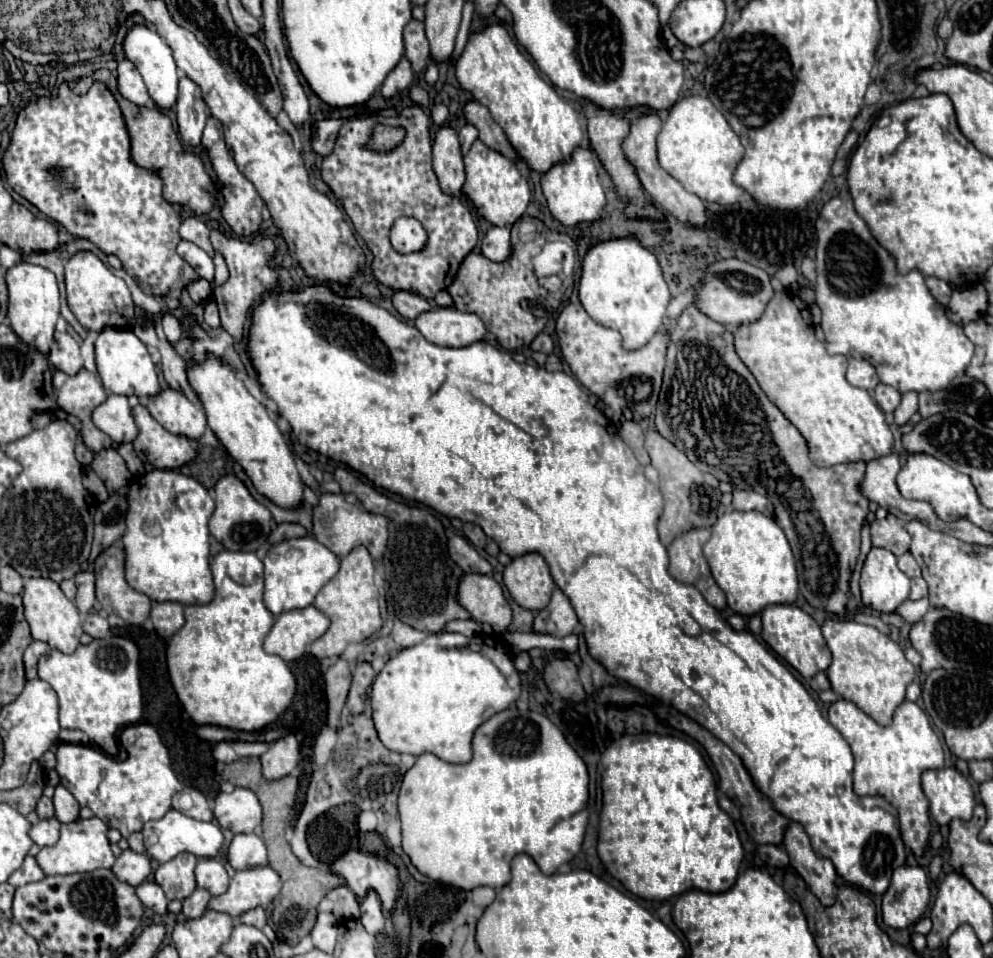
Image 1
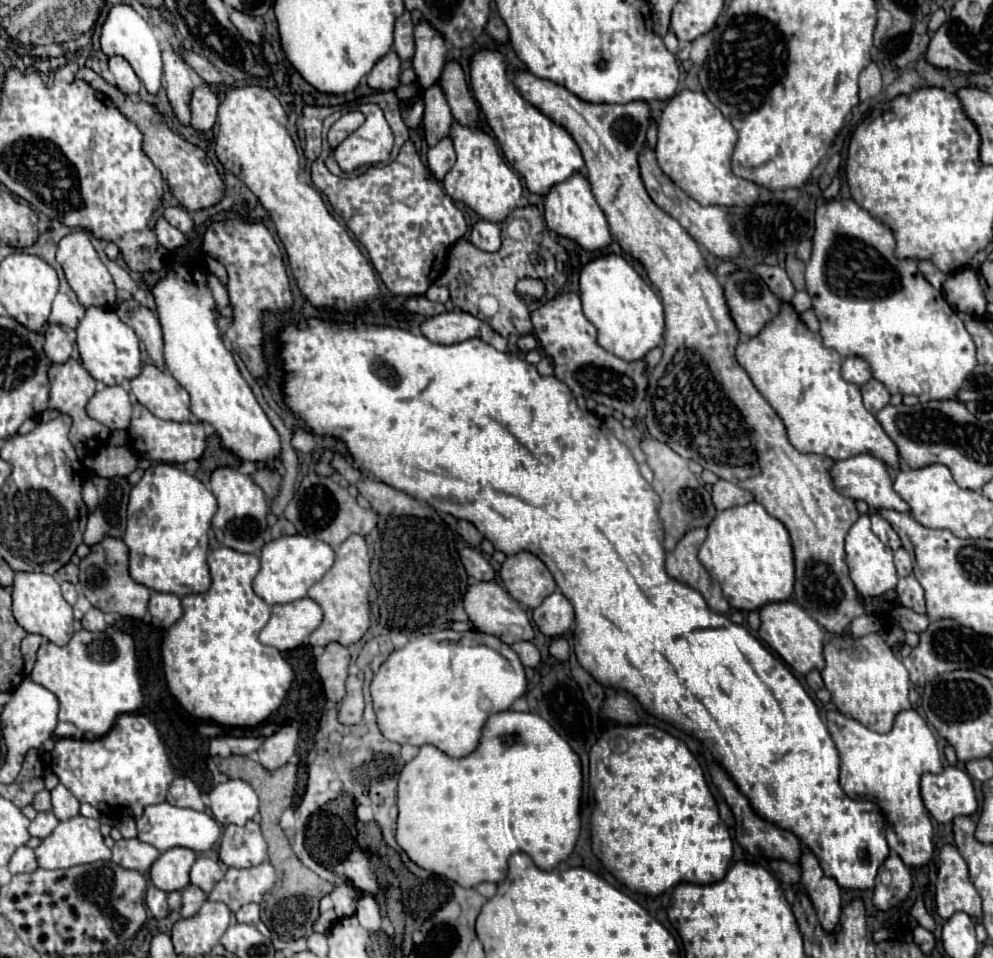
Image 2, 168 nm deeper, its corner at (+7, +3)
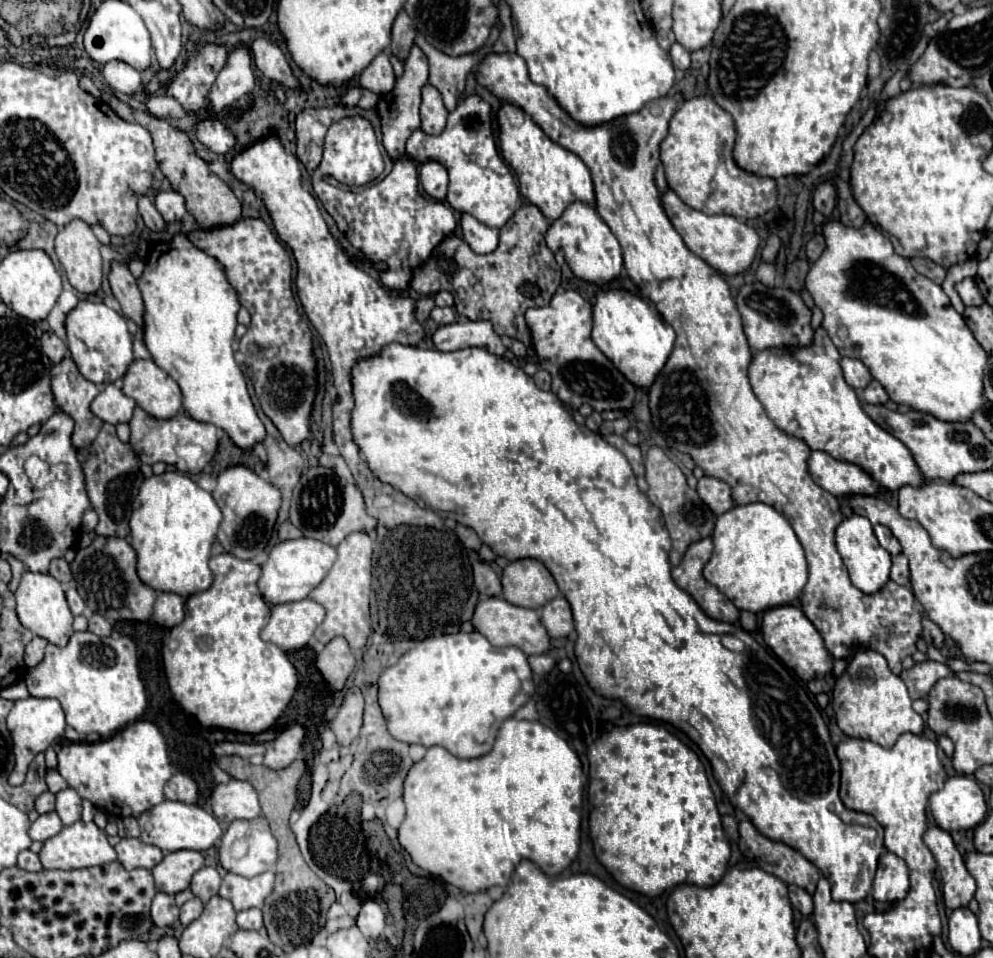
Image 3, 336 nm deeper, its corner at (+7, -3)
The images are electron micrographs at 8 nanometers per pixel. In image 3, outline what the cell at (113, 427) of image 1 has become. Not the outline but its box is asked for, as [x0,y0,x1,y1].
[92,383,134,425]

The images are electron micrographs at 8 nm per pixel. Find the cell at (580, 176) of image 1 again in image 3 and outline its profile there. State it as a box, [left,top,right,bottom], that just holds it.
[546,203,624,285]

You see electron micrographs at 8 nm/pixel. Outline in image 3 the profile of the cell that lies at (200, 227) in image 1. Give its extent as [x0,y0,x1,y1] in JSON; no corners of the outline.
[154,189,186,221]

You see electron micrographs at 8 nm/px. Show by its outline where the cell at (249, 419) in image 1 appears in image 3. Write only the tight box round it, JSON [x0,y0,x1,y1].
[138,233,264,449]

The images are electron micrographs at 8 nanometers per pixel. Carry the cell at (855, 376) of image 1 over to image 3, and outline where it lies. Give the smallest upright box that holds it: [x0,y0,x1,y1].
[840,357,872,389]

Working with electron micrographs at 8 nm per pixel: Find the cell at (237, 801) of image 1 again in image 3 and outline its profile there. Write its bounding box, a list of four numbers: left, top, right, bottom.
[210,779,260,823]

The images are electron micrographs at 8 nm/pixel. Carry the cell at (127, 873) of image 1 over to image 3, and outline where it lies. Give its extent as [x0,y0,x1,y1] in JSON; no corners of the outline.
[116,839,164,869]

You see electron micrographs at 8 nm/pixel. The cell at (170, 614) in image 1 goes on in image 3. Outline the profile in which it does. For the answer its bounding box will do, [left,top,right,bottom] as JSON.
[154,593,184,627]

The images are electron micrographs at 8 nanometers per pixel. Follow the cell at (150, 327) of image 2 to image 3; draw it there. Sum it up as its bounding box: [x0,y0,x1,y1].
[108,261,144,325]

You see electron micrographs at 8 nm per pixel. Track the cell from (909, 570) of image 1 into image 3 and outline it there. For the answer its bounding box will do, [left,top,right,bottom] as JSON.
[890,553,910,587]

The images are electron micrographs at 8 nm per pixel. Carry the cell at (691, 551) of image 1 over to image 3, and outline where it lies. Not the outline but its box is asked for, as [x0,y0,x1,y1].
[672,537,740,623]

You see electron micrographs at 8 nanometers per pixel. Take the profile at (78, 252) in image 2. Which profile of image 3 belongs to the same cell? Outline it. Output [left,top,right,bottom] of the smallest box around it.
[56,219,102,295]

